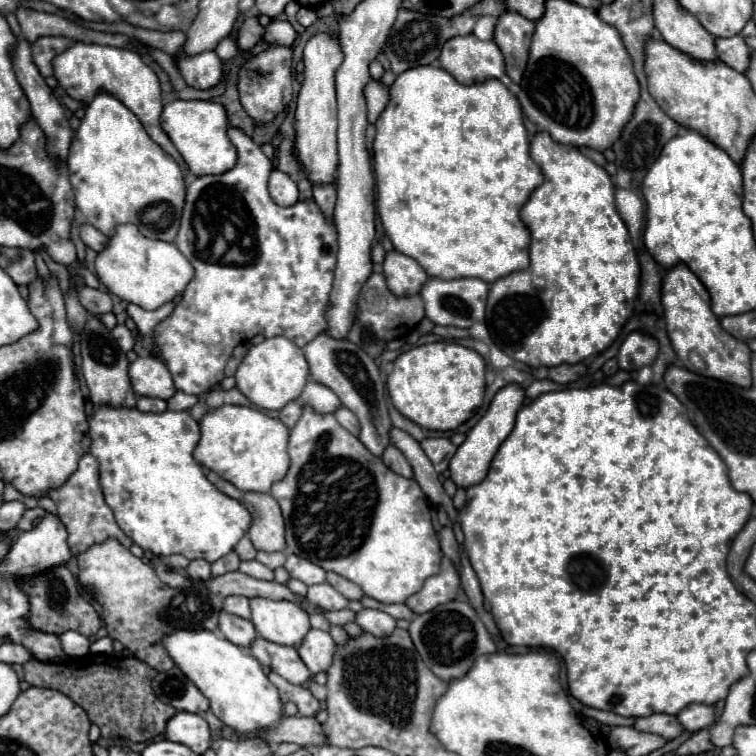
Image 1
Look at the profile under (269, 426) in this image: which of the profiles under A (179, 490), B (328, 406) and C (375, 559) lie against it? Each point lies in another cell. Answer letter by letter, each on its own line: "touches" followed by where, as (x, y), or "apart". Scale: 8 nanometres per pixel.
A: touches (196, 447)
B: apart
C: touches (289, 464)

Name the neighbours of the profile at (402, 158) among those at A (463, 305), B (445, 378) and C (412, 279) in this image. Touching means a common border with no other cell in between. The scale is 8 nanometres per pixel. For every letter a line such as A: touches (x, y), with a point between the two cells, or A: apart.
A: touches (461, 277)
B: apart
C: touches (414, 260)

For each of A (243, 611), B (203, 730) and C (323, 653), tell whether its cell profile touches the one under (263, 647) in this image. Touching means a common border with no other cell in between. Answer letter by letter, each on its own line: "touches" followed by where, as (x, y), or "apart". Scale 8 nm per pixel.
A: apart
B: apart
C: touches (304, 662)

